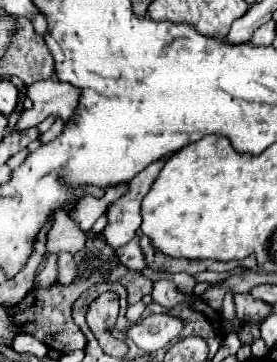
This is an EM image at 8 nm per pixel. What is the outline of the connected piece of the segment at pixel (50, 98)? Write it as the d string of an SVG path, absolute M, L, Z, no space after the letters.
M49 78L45 82L37 82L29 86L27 96L33 100L33 108L25 110L17 120L17 130L27 130L37 124L41 124L47 116L61 116L65 122L73 116L73 110L79 102L79 90L65 82L57 82L55 78Z

